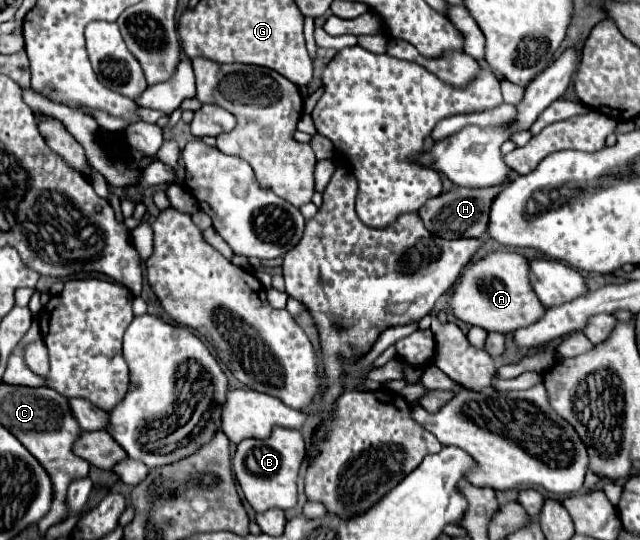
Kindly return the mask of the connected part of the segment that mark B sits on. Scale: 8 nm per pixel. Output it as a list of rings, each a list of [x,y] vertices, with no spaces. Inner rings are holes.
[[[275,427],[269,439],[245,439],[237,445],[233,457],[235,477],[245,493],[245,499],[257,513],[265,513],[273,507],[293,509],[297,505],[297,475],[305,461],[307,445],[301,431]]]

